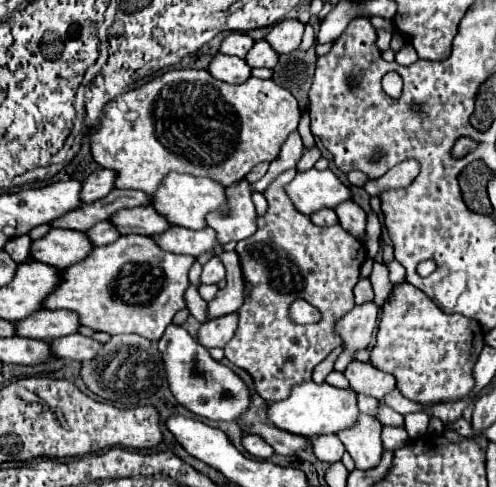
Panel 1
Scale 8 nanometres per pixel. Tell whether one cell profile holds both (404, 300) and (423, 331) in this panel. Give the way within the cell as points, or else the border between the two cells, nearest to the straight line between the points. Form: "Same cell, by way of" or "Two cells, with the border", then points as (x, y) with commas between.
Same cell, by way of (399, 320), (409, 334)

